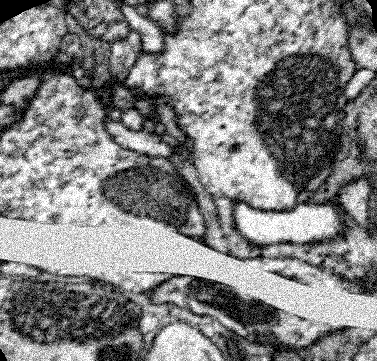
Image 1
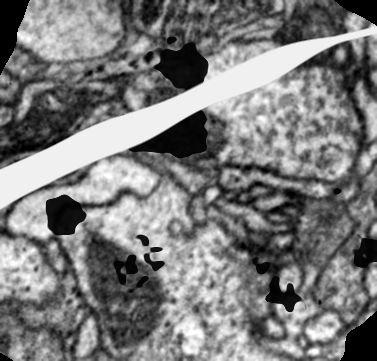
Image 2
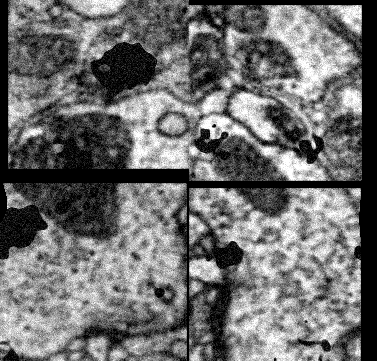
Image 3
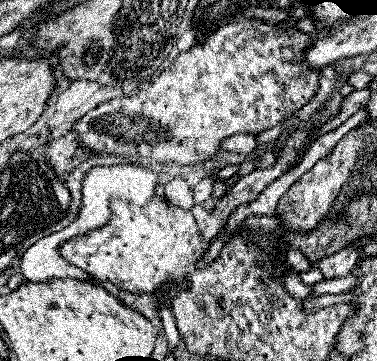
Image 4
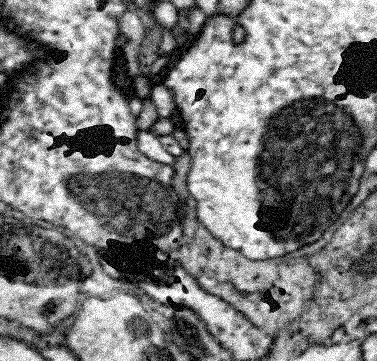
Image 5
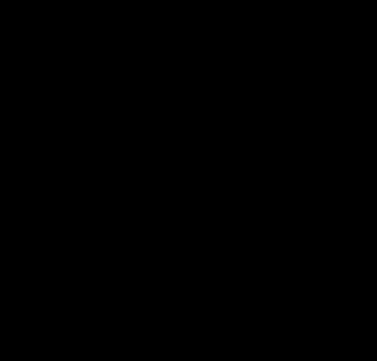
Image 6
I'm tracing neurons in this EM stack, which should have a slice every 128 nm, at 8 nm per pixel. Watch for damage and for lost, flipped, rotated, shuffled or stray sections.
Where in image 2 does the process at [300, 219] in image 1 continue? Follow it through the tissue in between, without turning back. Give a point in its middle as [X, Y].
[34, 217]

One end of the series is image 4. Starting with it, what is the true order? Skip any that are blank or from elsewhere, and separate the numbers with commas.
4, 2, 1, 5, 3

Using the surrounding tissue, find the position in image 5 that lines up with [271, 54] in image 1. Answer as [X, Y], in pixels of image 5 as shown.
[302, 90]

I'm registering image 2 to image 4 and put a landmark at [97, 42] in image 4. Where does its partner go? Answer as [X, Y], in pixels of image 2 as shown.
[150, 1]

